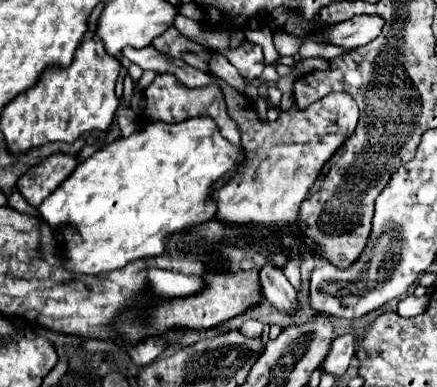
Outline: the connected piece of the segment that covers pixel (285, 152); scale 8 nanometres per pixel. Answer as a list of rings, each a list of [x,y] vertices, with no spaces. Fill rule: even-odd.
[[[214,74],[210,76],[222,86],[228,114],[238,122],[242,132],[242,148],[246,150],[244,166],[240,166],[238,174],[232,176],[232,180],[228,180],[228,184],[214,196],[218,204],[214,218],[224,220],[226,224],[294,222],[302,200],[320,176],[324,164],[352,136],[358,122],[356,102],[346,92],[328,94],[304,110],[294,104],[290,110],[280,112],[276,122],[262,122],[254,110],[254,102],[246,94],[240,94],[222,78],[216,78]]]

